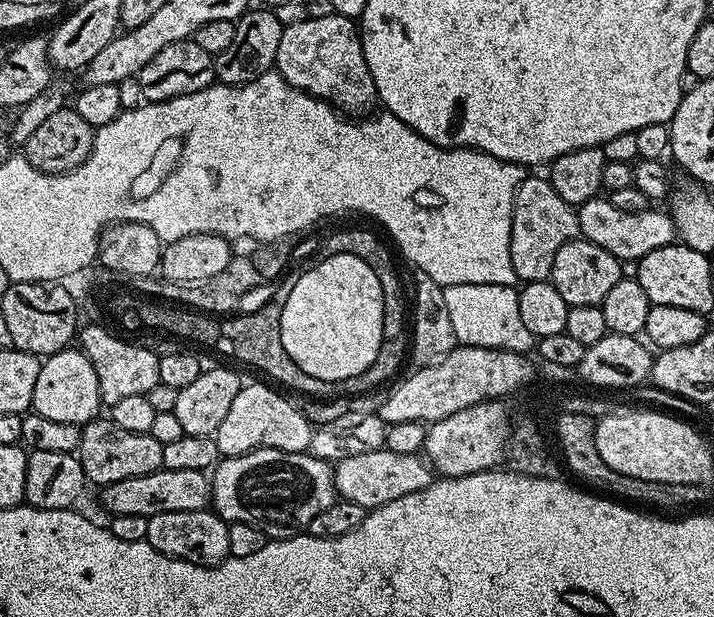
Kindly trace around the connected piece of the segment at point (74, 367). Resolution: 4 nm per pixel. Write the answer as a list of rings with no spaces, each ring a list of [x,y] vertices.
[[[69,346],[41,363],[38,382],[34,385],[31,411],[51,421],[86,425],[101,415],[102,401],[98,390],[98,374],[90,366],[90,358],[79,347]]]

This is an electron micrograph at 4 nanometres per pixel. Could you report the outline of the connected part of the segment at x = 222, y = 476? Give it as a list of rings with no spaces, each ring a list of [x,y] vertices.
[[[255,448],[253,452],[247,452],[241,456],[226,456],[217,463],[215,468],[211,469],[212,498],[210,504],[216,515],[221,516],[223,520],[227,520],[229,524],[246,522],[250,526],[258,526],[258,530],[262,530],[268,535],[269,540],[285,540],[291,536],[301,535],[307,529],[310,518],[315,518],[322,510],[326,510],[326,506],[330,506],[337,500],[336,483],[334,482],[332,470],[333,465],[329,461],[309,456],[307,452],[283,452],[282,450],[274,450],[273,448]]]

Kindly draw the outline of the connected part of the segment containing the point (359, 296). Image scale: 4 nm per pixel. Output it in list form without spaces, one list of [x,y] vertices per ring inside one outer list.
[[[334,252],[297,277],[292,289],[287,289],[280,315],[280,337],[282,346],[286,346],[286,354],[290,354],[298,370],[310,374],[310,378],[338,382],[362,374],[362,370],[378,358],[378,350],[384,341],[384,299],[378,274],[354,254]]]

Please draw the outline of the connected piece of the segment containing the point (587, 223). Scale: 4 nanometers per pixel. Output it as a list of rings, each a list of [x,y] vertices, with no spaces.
[[[597,198],[579,205],[576,217],[583,239],[594,242],[594,246],[602,246],[602,250],[610,250],[610,254],[617,256],[620,261],[640,260],[650,254],[650,250],[658,250],[677,239],[675,222],[671,215],[667,211],[652,211],[627,212],[614,206],[611,199]]]

